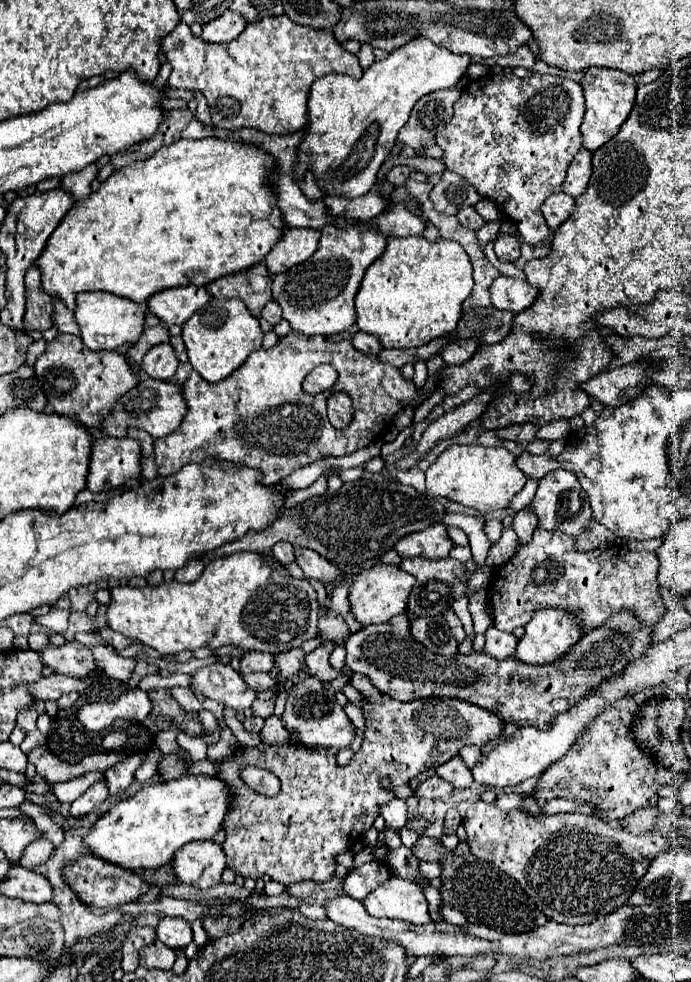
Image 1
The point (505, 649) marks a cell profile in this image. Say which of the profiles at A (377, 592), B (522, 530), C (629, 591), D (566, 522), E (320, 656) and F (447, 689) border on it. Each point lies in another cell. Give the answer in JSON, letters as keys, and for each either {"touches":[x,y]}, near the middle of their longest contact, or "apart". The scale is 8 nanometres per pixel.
{"A":"apart","B":"apart","C":{"touches":[501,629]},"D":"apart","E":"apart","F":{"touches":[496,658]}}

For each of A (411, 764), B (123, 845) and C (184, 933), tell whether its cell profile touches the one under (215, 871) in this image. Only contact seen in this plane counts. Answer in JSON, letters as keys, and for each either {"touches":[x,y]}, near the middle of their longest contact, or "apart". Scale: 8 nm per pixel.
{"A":{"touches":[224,854]},"B":{"touches":[185,844]},"C":"apart"}

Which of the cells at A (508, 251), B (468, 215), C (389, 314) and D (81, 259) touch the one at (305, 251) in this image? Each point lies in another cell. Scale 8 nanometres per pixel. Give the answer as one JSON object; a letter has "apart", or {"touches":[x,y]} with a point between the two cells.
{"A":"apart","B":"apart","C":"apart","D":{"touches":[274,245]}}

